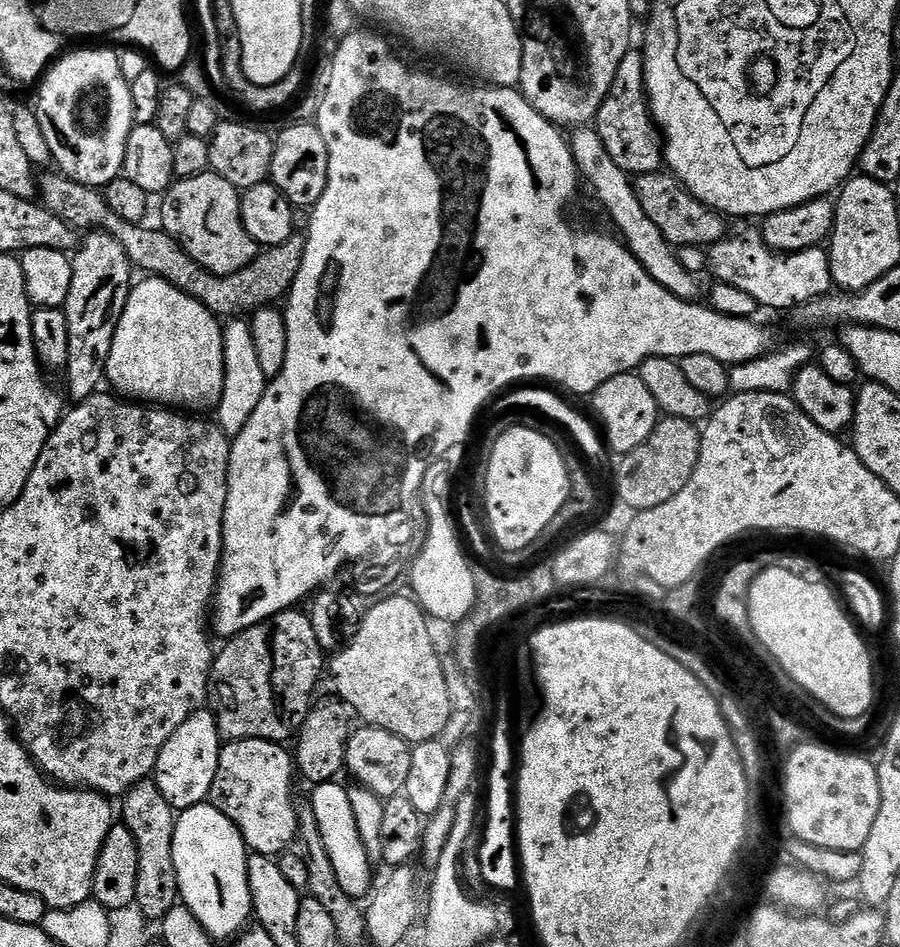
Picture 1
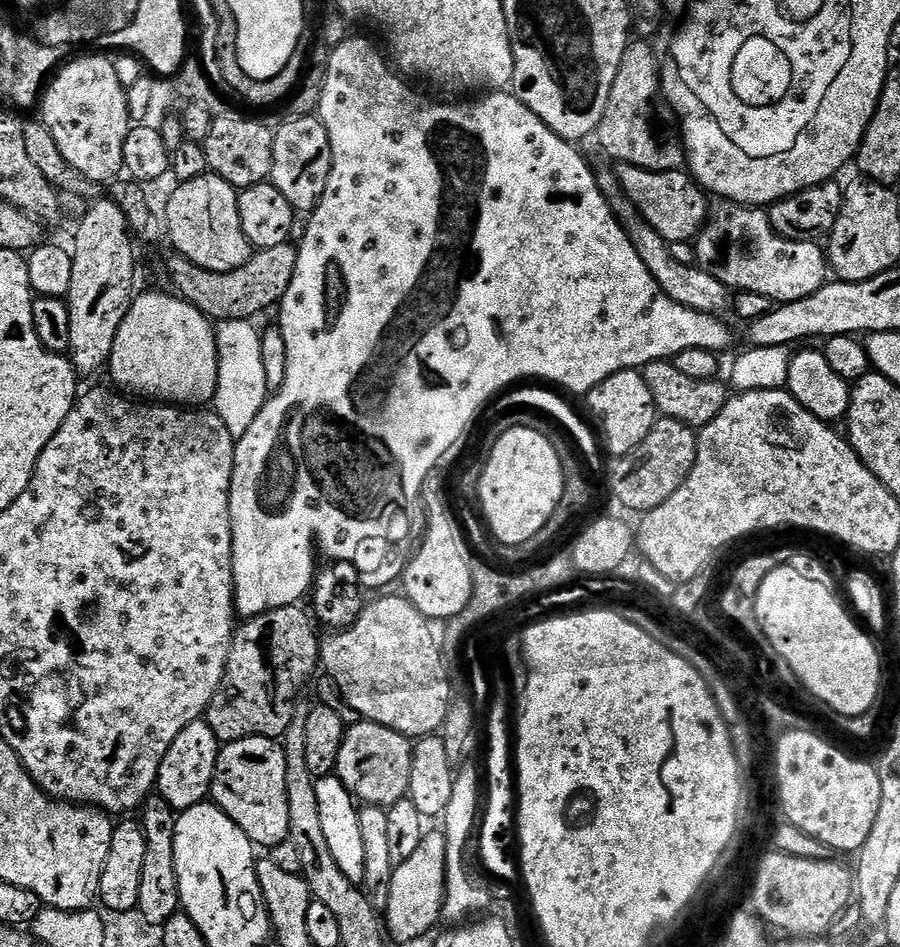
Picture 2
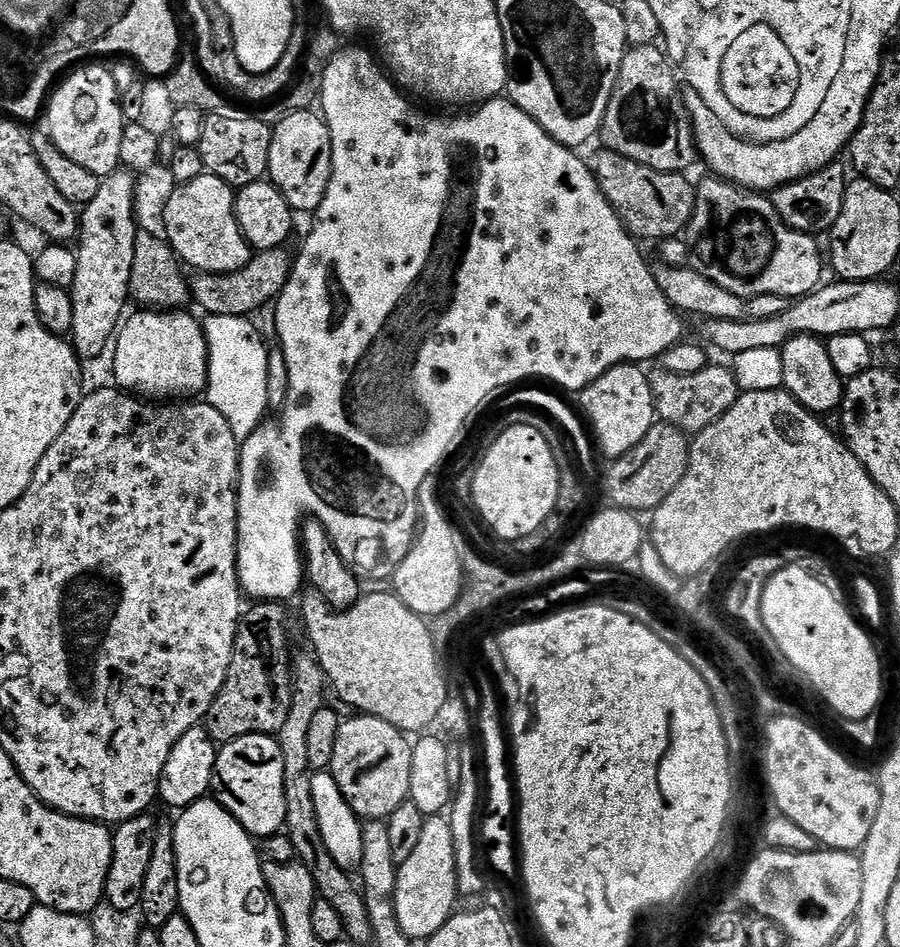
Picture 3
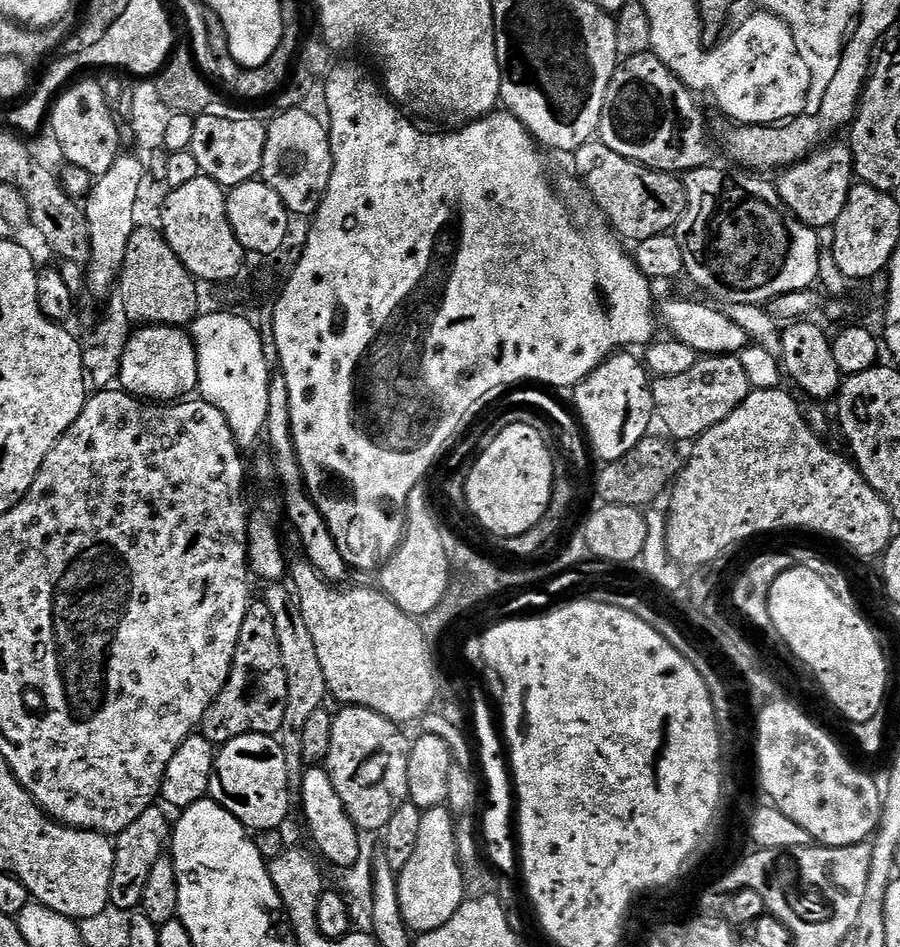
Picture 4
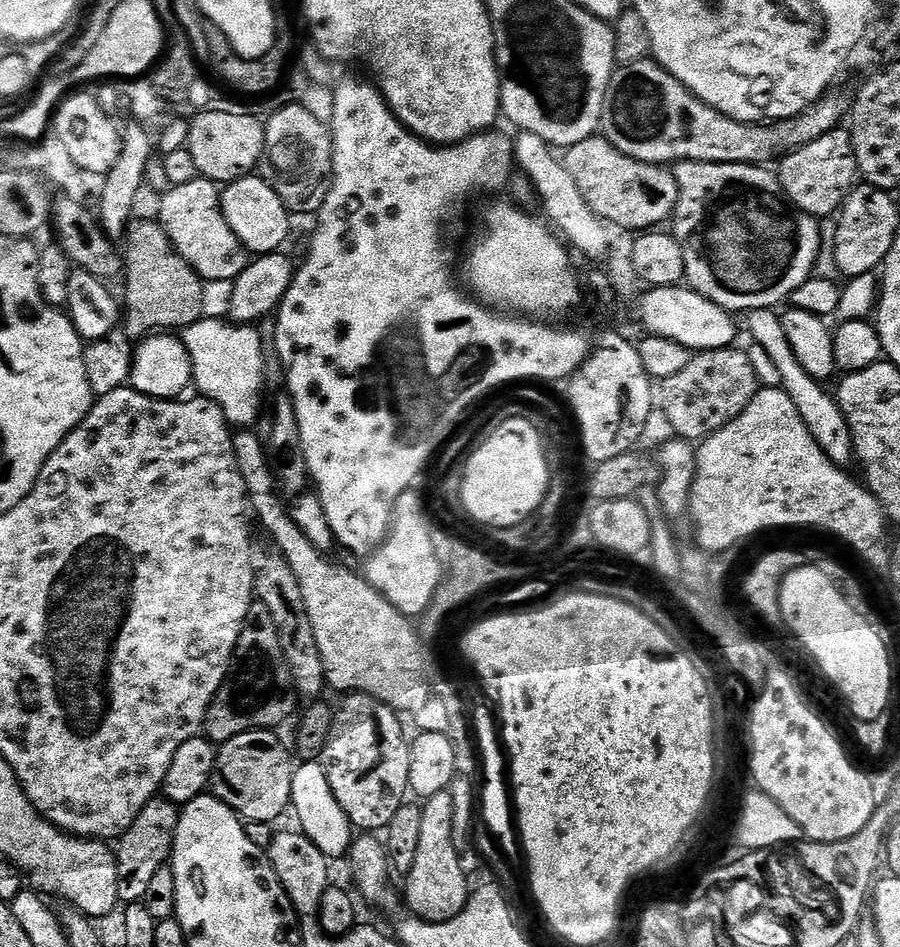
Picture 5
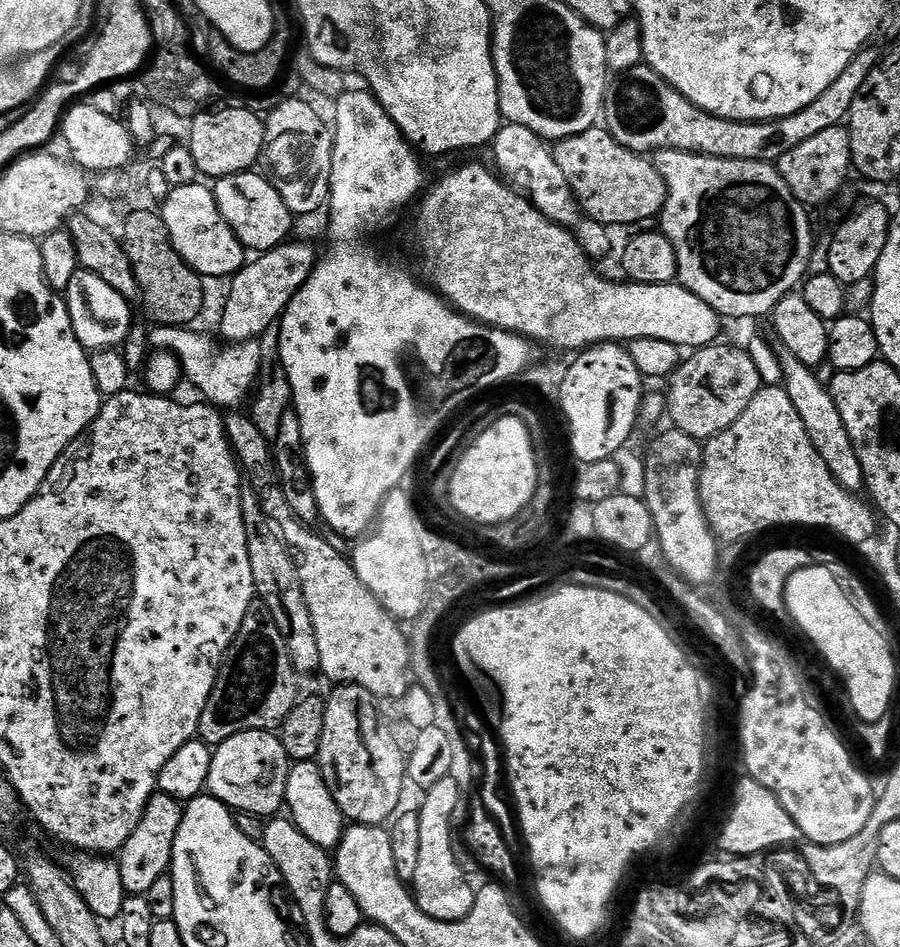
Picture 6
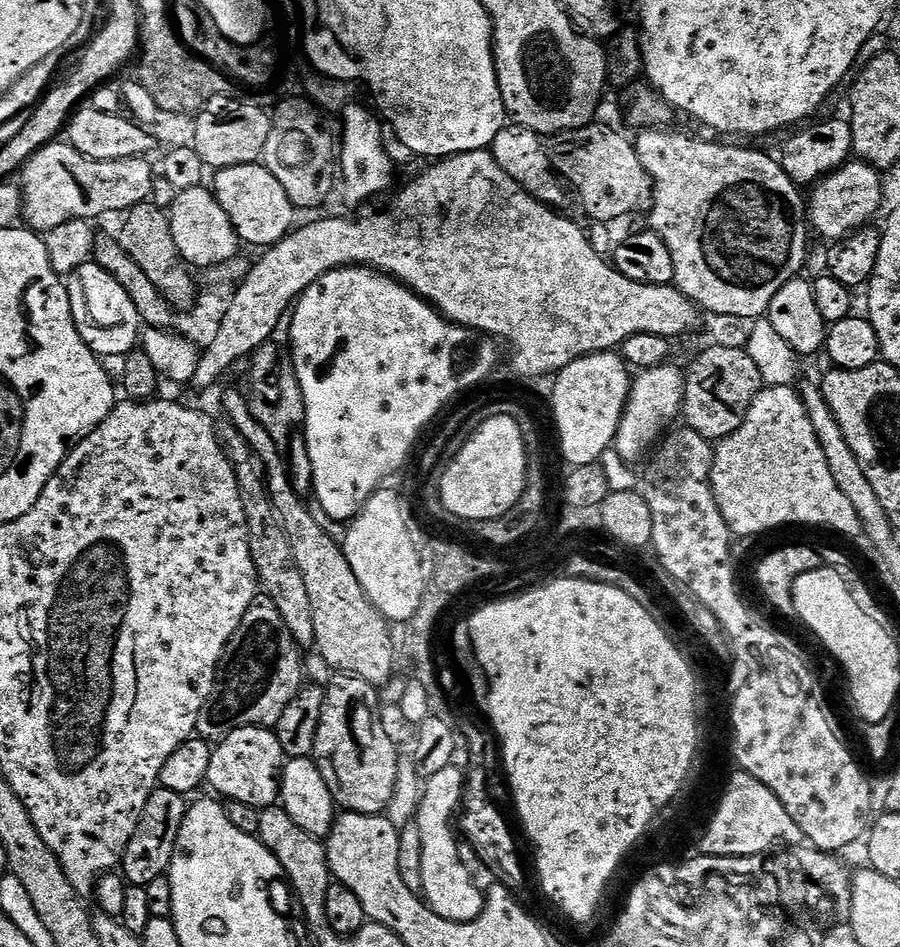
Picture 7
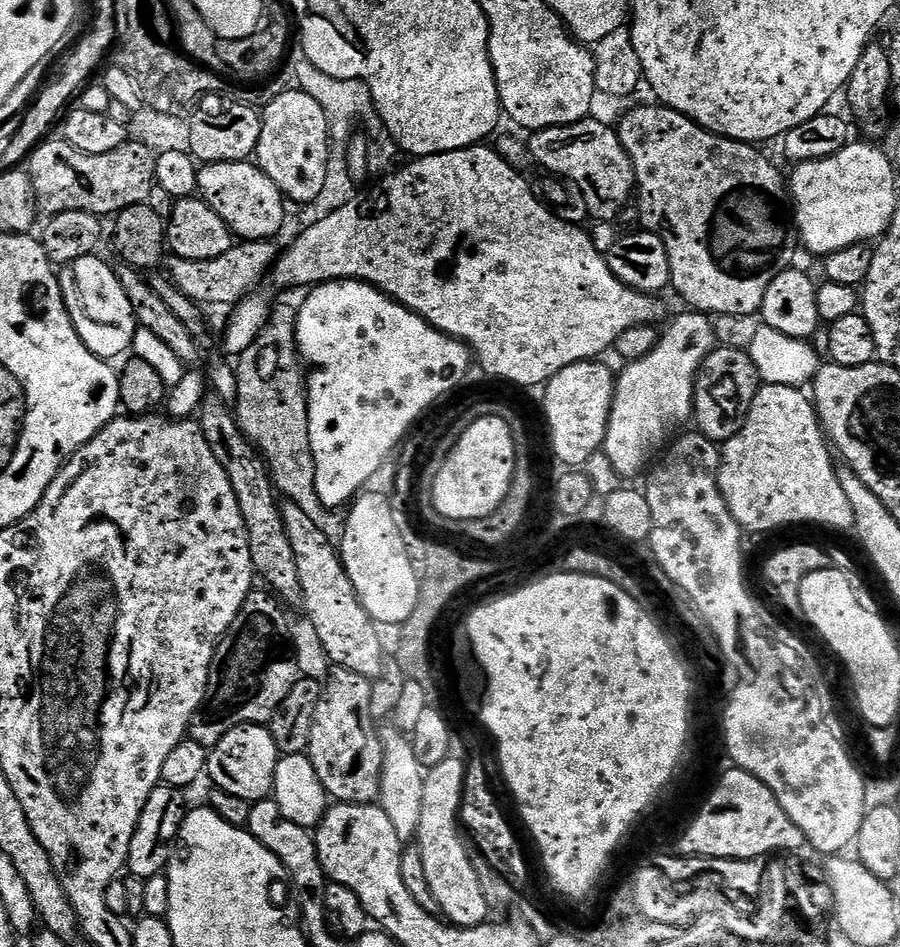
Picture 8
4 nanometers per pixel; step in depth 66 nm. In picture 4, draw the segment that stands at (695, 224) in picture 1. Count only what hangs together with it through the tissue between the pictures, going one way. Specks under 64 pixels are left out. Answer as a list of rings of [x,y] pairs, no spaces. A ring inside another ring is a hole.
[[[599,142],[582,145],[574,153],[574,160],[576,172],[580,175],[585,190],[592,195],[593,202],[609,220],[607,223],[617,237],[639,242],[646,238],[663,236],[671,233],[672,227],[680,219],[685,219],[688,196],[684,192],[683,179],[677,178],[673,173],[659,172],[630,158],[622,158],[622,154],[614,154],[610,146]]]

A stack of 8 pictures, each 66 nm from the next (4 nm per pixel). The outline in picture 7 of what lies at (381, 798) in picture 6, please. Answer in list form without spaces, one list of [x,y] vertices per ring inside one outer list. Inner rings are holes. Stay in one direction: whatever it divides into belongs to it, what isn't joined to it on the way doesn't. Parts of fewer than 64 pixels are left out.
[[[337,675],[324,688],[322,718],[314,738],[311,759],[315,760],[322,778],[326,778],[337,809],[354,814],[387,813],[402,763],[401,757],[396,757],[396,748],[387,730],[376,724],[375,714],[364,705],[364,700],[376,700],[377,696],[377,689],[362,678]]]

